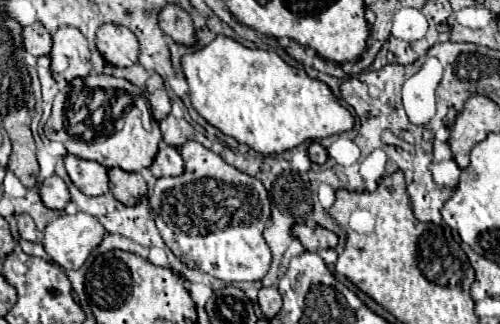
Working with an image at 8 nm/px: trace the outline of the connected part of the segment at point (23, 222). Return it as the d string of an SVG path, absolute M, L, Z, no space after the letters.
M18 214L18 216L16 216L16 220L18 220L18 230L20 230L20 236L22 236L24 240L36 242L36 234L38 234L38 230L36 230L34 220L32 220L28 214Z

